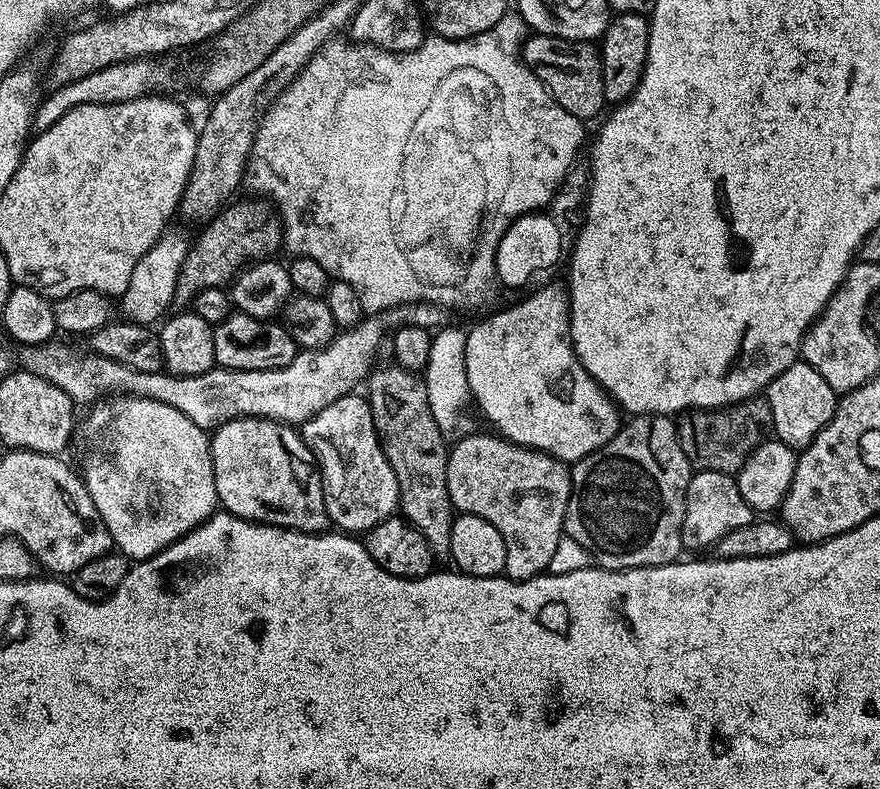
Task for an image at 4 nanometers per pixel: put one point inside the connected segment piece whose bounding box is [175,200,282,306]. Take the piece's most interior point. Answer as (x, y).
(240, 234)

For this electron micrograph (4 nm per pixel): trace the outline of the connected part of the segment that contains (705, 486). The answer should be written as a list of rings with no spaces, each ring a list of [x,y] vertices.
[[[693,471],[692,481],[686,490],[684,499],[684,517],[682,518],[682,542],[684,548],[706,548],[714,546],[730,530],[738,530],[738,526],[752,523],[754,513],[752,507],[742,498],[736,485],[735,476],[727,476],[721,472]]]

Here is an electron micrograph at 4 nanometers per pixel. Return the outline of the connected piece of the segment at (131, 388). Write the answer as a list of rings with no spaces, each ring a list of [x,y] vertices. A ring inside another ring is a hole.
[[[432,302],[399,304],[387,308],[385,312],[374,312],[365,315],[355,327],[341,331],[325,348],[297,351],[294,362],[278,370],[243,372],[217,366],[206,374],[173,376],[167,370],[134,370],[98,352],[83,352],[80,348],[71,348],[68,344],[56,344],[57,342],[23,345],[19,349],[19,367],[30,374],[38,374],[38,378],[46,378],[46,382],[54,382],[54,386],[58,386],[58,390],[66,390],[66,394],[77,405],[92,404],[103,396],[133,400],[146,398],[154,402],[166,402],[166,406],[182,410],[182,414],[186,414],[190,422],[205,430],[218,429],[226,422],[243,420],[245,416],[300,426],[305,420],[330,406],[330,402],[355,393],[359,389],[356,387],[359,384],[361,387],[367,381],[377,363],[376,351],[383,340],[385,343],[390,330],[406,326],[418,326],[429,330],[441,329],[446,324],[444,315],[445,309]]]

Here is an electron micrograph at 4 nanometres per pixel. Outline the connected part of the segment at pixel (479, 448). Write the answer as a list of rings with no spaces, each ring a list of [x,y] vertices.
[[[472,434],[453,443],[447,458],[447,493],[455,511],[486,518],[499,530],[506,544],[505,575],[515,583],[525,583],[547,569],[559,540],[564,536],[565,512],[572,493],[571,469],[565,461],[554,459],[545,452],[491,435]]]

